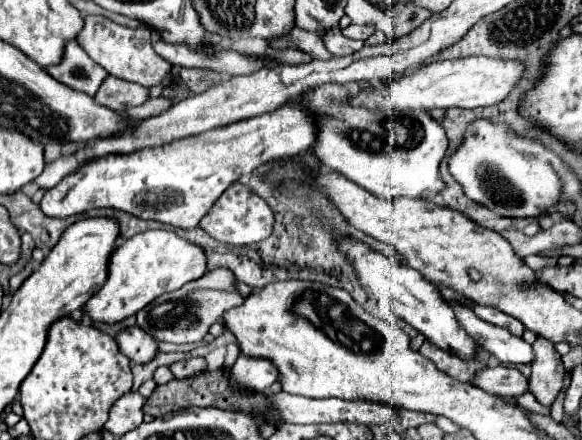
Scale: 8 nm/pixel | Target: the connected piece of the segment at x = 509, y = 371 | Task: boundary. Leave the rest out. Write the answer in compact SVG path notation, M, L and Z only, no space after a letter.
M489 366L481 370L473 384L479 386L481 390L489 394L497 394L501 398L517 398L525 392L529 392L529 378L521 374L517 368L507 368L507 366Z

